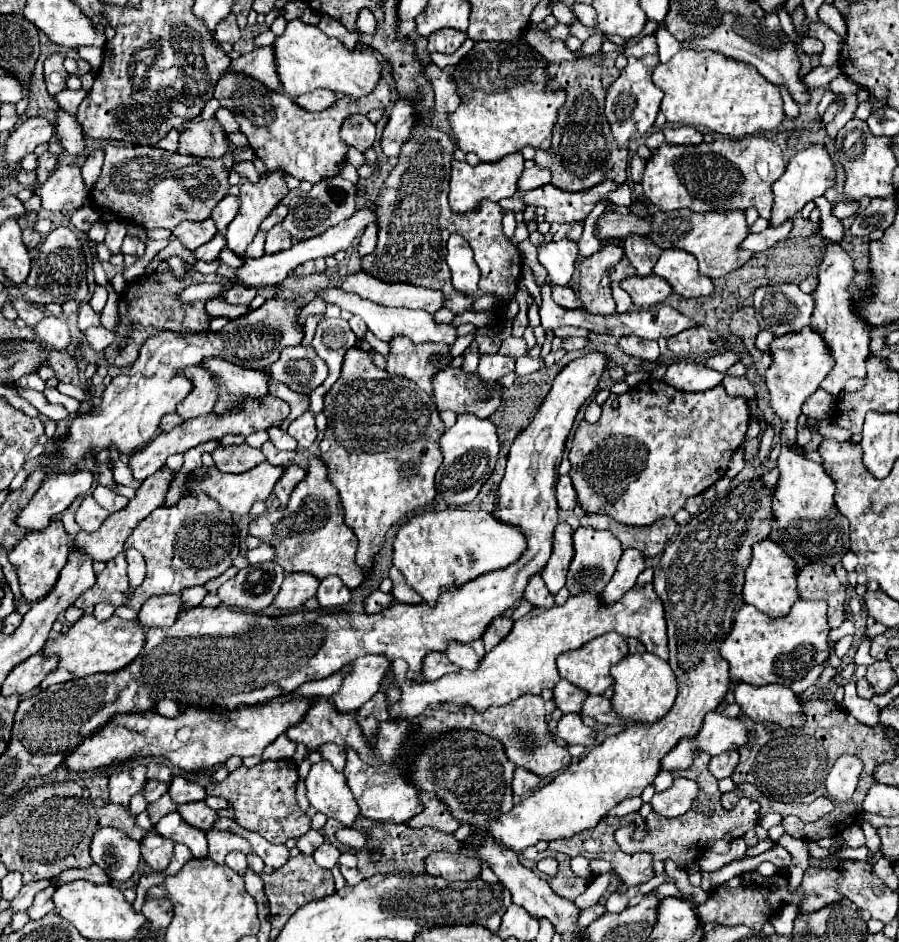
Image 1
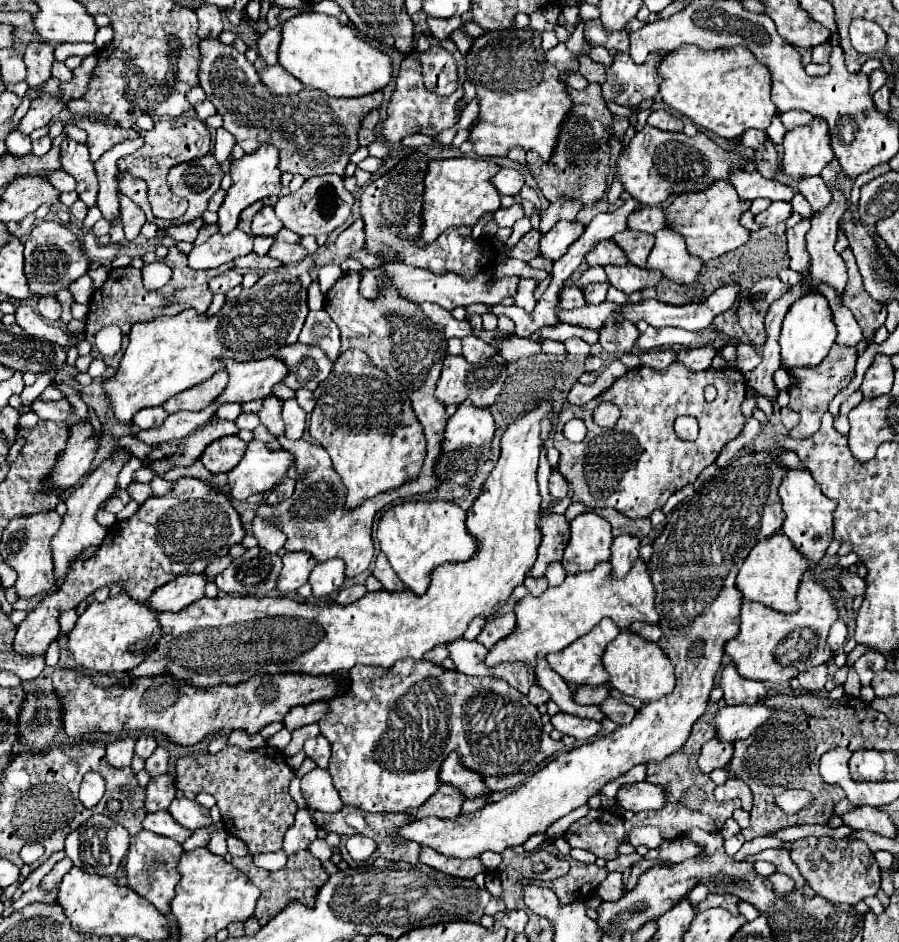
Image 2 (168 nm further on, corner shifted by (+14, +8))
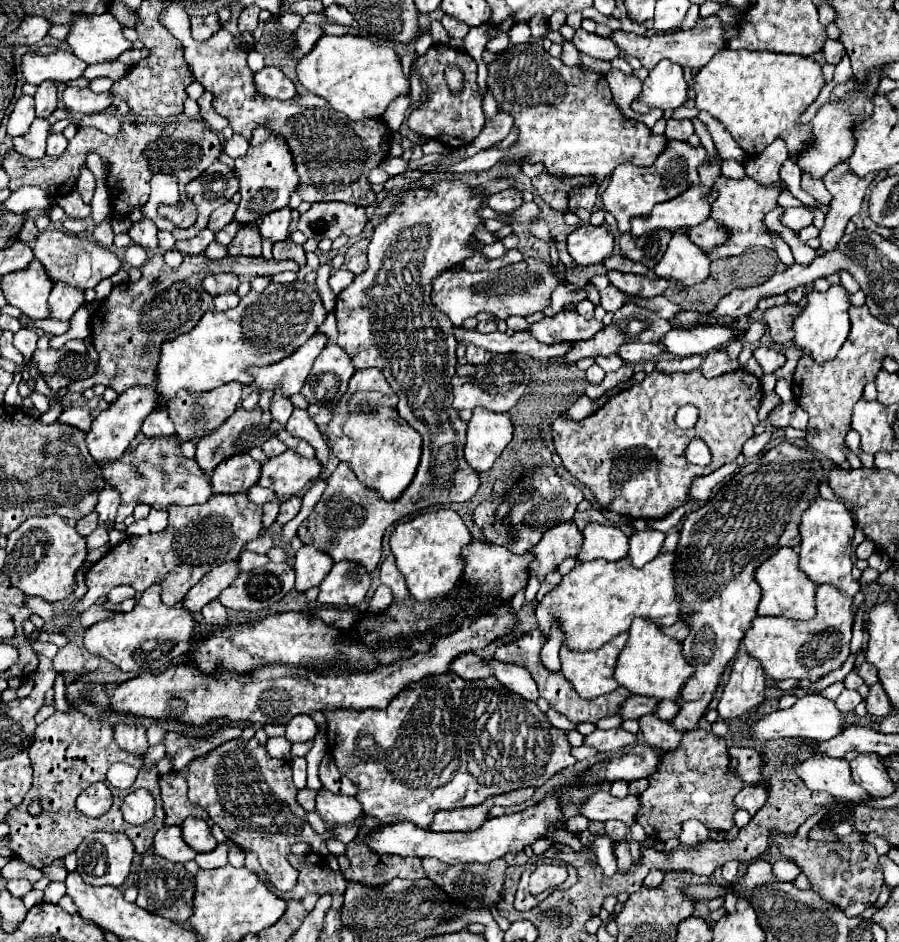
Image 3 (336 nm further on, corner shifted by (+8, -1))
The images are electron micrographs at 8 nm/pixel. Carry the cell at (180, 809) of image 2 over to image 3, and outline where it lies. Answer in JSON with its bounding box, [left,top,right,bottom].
[182,819,218,853]

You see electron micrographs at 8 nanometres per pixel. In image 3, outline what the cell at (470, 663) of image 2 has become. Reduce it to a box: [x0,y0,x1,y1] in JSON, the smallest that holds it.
[490,661,538,701]

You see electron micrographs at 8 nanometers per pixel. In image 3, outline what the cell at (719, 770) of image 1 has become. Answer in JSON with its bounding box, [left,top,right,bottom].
[730,747,768,785]

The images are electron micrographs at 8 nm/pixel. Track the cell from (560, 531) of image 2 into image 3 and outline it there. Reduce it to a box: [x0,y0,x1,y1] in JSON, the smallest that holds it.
[530,521,582,581]

